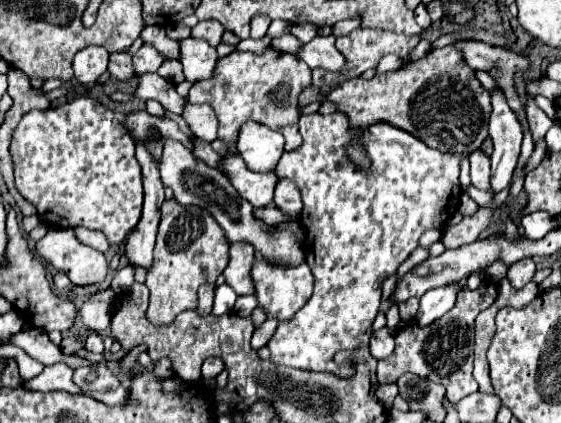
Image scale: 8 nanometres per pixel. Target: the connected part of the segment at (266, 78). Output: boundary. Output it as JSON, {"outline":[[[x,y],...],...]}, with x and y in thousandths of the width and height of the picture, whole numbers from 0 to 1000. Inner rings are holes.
{"outline":[[[480,118],[469,132],[451,123],[412,123],[394,137],[387,151],[387,180],[380,189],[348,194],[337,217],[340,246],[373,246],[383,255],[390,279],[390,331],[415,340],[422,312],[437,284],[455,284],[472,293],[508,322],[508,355],[522,359],[540,340],[533,317],[533,260],[529,227],[540,208],[551,203],[554,165],[547,151],[537,151],[522,128],[504,128]]]}

